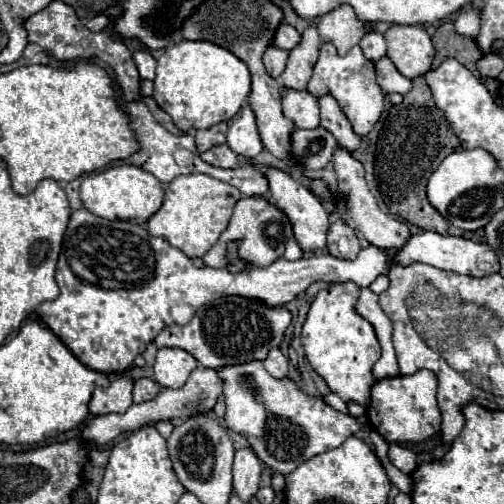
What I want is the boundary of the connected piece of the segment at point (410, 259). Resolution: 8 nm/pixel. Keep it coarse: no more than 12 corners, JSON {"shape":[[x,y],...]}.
{"shape":[[435,231],[411,235],[397,253],[437,269],[487,277],[499,273],[487,243]]}

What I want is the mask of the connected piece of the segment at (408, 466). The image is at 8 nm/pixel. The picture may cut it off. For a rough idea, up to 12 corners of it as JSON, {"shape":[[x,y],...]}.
{"shape":[[389,445],[389,461],[403,473],[417,469],[415,453]]}

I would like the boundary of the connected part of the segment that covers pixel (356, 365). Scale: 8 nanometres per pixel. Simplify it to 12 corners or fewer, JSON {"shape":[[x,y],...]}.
{"shape":[[351,281],[319,291],[301,329],[309,365],[367,405],[381,347]]}

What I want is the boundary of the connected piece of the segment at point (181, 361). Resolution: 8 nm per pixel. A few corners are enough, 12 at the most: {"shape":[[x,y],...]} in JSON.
{"shape":[[159,349],[155,381],[179,389],[197,367],[183,349]]}

